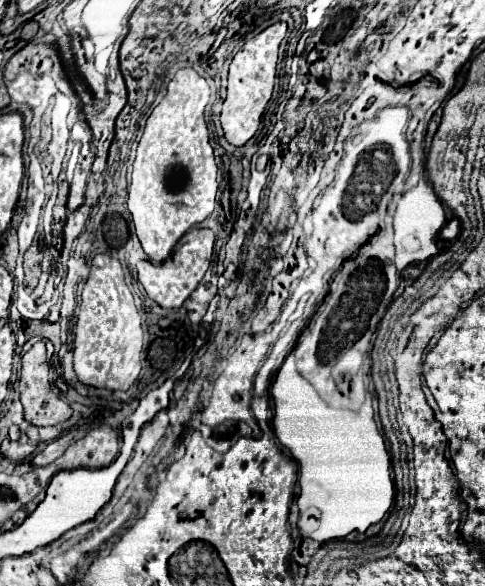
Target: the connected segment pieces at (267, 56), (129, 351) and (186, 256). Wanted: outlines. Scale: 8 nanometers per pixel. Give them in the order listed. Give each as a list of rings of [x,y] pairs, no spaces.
[[[278,21],[264,31],[260,31],[252,41],[248,41],[232,59],[228,71],[228,95],[222,105],[220,123],[224,129],[224,137],[240,147],[244,145],[260,125],[260,117],[266,109],[266,103],[272,97],[274,79],[276,79],[276,61],[278,61],[278,47],[286,35],[286,23]]]
[[[98,253],[92,259],[90,277],[82,289],[80,313],[76,317],[74,371],[84,385],[126,391],[138,379],[142,351],[142,321],[134,297],[124,281],[122,265],[116,257]]]
[[[194,227],[178,239],[178,243],[174,245],[174,249],[166,261],[162,261],[162,263],[152,263],[148,259],[138,261],[136,263],[138,281],[146,289],[148,297],[166,309],[178,309],[186,301],[186,297],[196,289],[196,285],[202,281],[202,277],[210,265],[210,259],[212,259],[214,239],[216,237],[214,237],[212,229]]]

